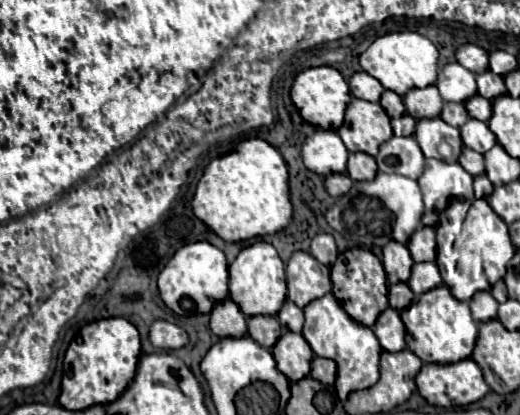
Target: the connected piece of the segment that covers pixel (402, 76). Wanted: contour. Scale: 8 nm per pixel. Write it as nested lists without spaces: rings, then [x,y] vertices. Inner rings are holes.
[[[391,32],[377,38],[361,56],[361,68],[377,78],[383,88],[405,96],[411,88],[425,88],[437,80],[437,58],[439,52],[433,42],[417,32]]]

